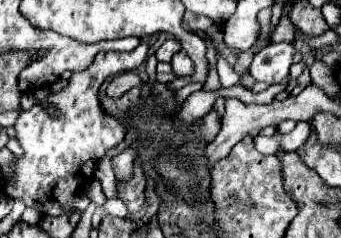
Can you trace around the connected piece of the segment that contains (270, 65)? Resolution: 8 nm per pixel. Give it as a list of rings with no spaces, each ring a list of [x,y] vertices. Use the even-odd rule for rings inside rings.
[[[288,42],[268,44],[262,52],[254,56],[250,64],[252,78],[266,84],[288,84],[288,70],[294,52],[296,52],[294,44]]]

